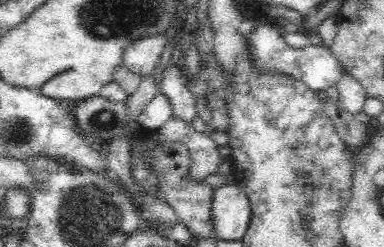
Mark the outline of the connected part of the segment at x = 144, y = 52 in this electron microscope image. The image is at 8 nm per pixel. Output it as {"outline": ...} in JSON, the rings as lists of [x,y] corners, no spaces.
{"outline":[[[150,37],[144,41],[136,41],[126,53],[124,53],[124,67],[130,69],[130,73],[138,75],[140,79],[154,79],[158,73],[160,59],[166,49],[166,37]]]}

